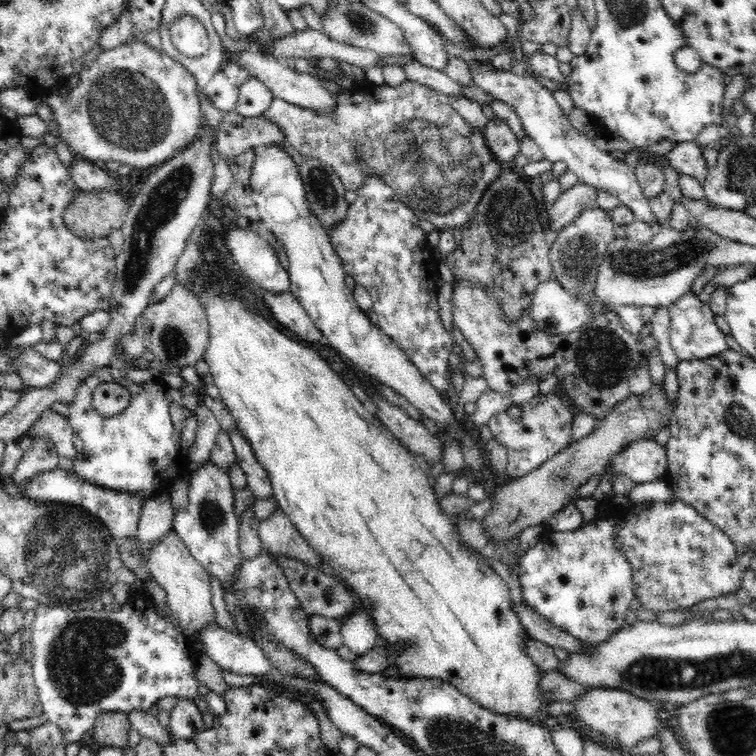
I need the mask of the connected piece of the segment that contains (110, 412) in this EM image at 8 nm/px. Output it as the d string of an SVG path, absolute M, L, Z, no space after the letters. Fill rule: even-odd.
M102 383L93 390L93 406L104 418L120 415L130 402L130 391L120 383Z

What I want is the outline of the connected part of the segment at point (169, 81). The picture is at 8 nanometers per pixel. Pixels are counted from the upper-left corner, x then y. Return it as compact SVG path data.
M136 37L128 40L126 44L120 44L116 48L102 50L97 58L96 62L92 62L90 66L82 68L79 72L78 84L73 89L70 89L64 98L61 98L58 90L48 90L48 93L43 94L41 97L42 102L47 104L51 114L55 116L57 135L64 143L68 144L69 150L76 153L78 158L87 159L91 162L116 160L116 162L133 167L148 168L149 166L159 166L163 161L172 158L172 155L184 150L197 137L204 122L204 116L198 102L196 79L180 63L174 61L174 58L162 54L161 51L158 52L156 49L152 49L144 41Z

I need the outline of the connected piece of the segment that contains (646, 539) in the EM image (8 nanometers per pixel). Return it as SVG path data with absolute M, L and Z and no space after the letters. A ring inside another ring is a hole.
M676 496L669 503L651 502L640 505L630 504L627 509L616 509L608 502L598 502L597 510L605 506L608 517L619 519L617 528L616 549L624 554L632 567L633 593L638 598L642 607L654 612L664 612L666 610L685 609L701 603L702 601L717 597L718 595L736 594L741 588L741 578L743 572L738 567L737 553L741 548L734 545L730 537L724 531L716 529L714 524L704 519L692 506L682 503Z

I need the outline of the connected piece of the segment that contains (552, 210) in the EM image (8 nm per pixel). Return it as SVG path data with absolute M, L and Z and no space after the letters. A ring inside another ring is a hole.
M582 181L563 190L554 204L547 208L548 230L560 232L586 209L598 207L596 202L598 191L596 187Z

